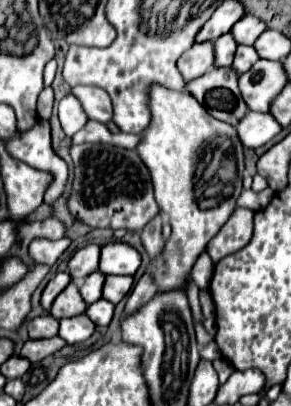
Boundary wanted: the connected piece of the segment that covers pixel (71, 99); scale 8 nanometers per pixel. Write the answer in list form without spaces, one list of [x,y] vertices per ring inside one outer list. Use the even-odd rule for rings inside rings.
[[[65,96],[61,102],[59,102],[59,120],[61,120],[61,126],[63,126],[63,132],[71,138],[77,130],[81,130],[85,126],[85,122],[89,120],[87,114],[83,112],[79,100],[75,96]]]

